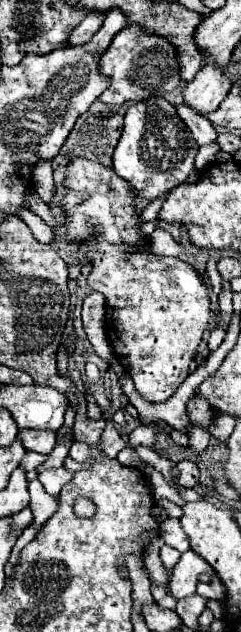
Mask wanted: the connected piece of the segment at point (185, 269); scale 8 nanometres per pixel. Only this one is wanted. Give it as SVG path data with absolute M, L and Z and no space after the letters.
M71 158L71 162L67 164L63 188L65 196L61 208L67 218L67 242L79 244L87 250L87 258L93 266L89 274L89 286L107 298L109 308L105 316L105 328L113 352L125 372L131 376L135 390L141 394L143 400L165 402L187 378L201 338L209 328L211 300L207 294L207 286L201 280L199 272L187 262L149 252L147 236L139 232L143 220L133 204L137 192L133 190L131 182L117 176L111 166L103 166L87 158Z

